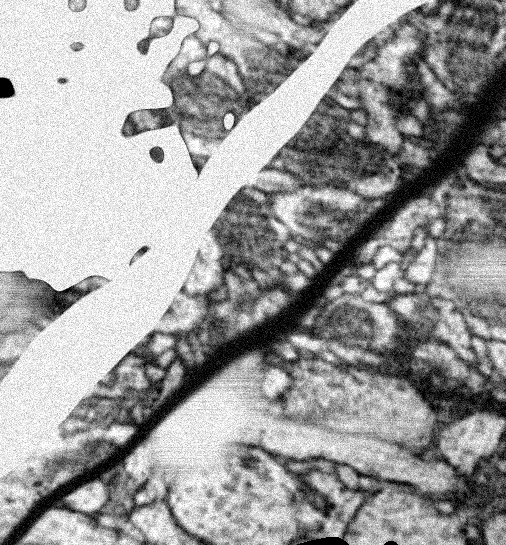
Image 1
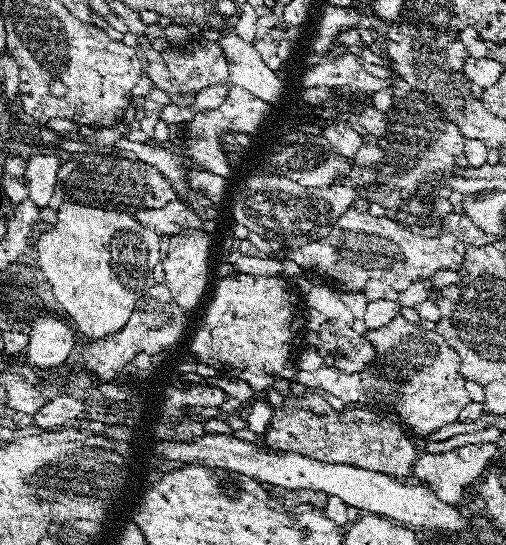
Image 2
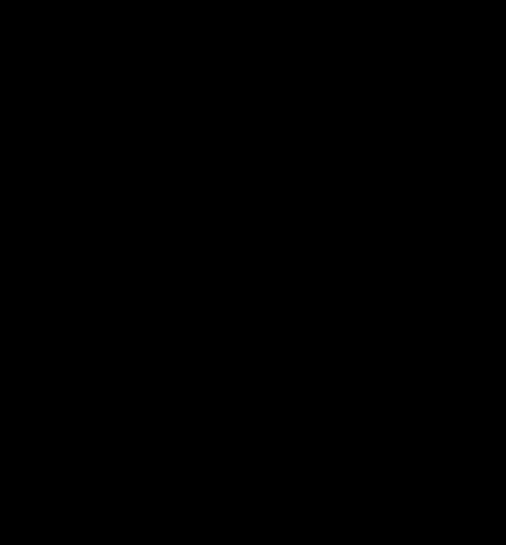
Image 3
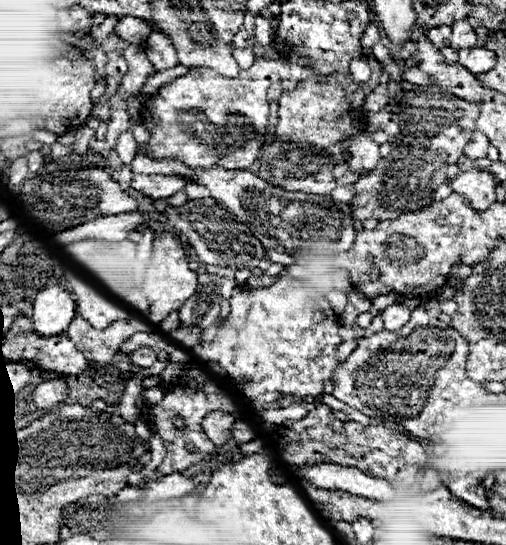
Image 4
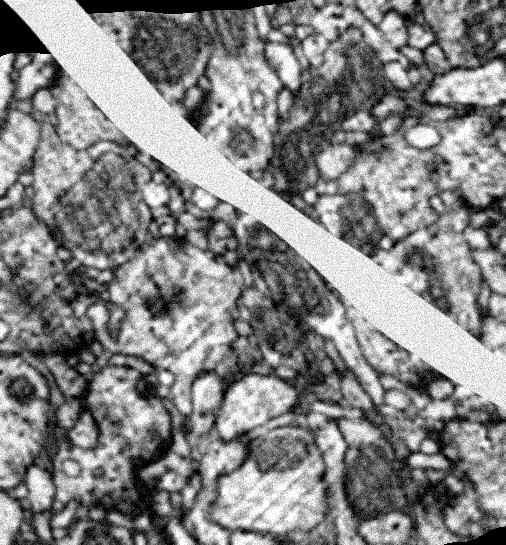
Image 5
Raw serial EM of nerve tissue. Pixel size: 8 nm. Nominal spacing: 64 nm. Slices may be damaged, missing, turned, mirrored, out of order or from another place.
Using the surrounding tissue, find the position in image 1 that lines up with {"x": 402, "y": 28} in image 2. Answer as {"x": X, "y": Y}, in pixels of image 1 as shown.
{"x": 441, "y": 34}

